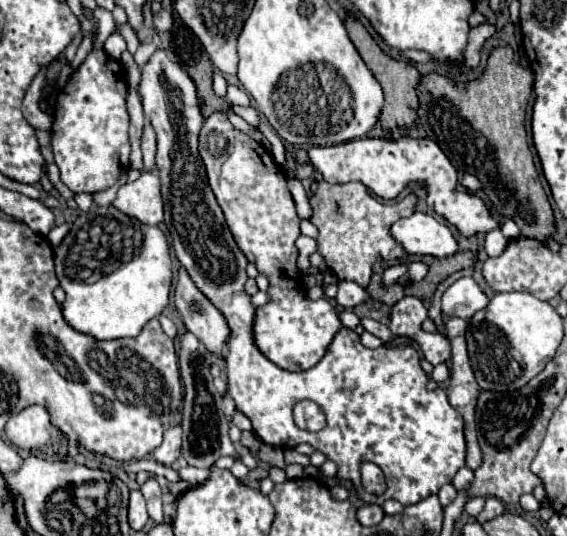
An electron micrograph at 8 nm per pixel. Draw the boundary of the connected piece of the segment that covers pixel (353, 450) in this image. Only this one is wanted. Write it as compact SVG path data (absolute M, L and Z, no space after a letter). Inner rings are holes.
M156 49L154 55L148 59L148 63L142 67L142 79L138 85L138 93L144 105L144 115L150 119L152 127L156 129L158 135L158 155L156 155L156 167L158 175L162 181L162 197L164 197L164 223L170 231L172 245L176 251L178 261L182 267L188 271L196 287L224 313L232 337L228 341L228 351L226 351L226 367L228 367L228 393L236 401L236 409L242 411L244 415L250 417L254 433L258 435L260 441L266 445L276 445L282 449L296 447L300 443L310 443L316 451L322 451L328 459L332 459L338 465L338 477L340 479L350 479L354 483L354 489L358 497L366 503L378 503L382 505L388 499L396 499L402 505L412 505L418 503L434 493L446 483L452 483L454 475L458 469L464 467L464 457L466 457L466 441L464 441L464 431L462 431L462 417L452 405L448 403L448 397L442 389L438 391L428 391L426 385L430 377L424 373L420 367L420 357L414 347L404 347L404 349L368 349L360 343L360 337L356 331L342 327L334 341L330 343L326 355L320 359L320 363L308 371L298 371L290 373L280 367L276 367L272 361L268 361L258 347L254 345L252 339L252 319L254 319L254 305L250 297L244 293L244 281L248 279L246 275L246 255L238 249L230 229L226 227L224 213L208 185L206 169L202 163L202 157L198 153L198 133L204 125L204 119L200 115L198 107L198 97L196 97L196 87L192 79L166 55L164 49ZM170 89L180 89L180 99L182 99L182 121L172 123L170 119L170 109L166 105L166 97ZM178 127L184 129L184 141L178 137ZM310 399L324 409L328 425L318 431L318 433L308 433L296 427L292 419L292 409L298 401ZM362 463L376 463L384 477L386 477L386 491L382 495L370 495L364 491L362 481L360 481L360 465Z

